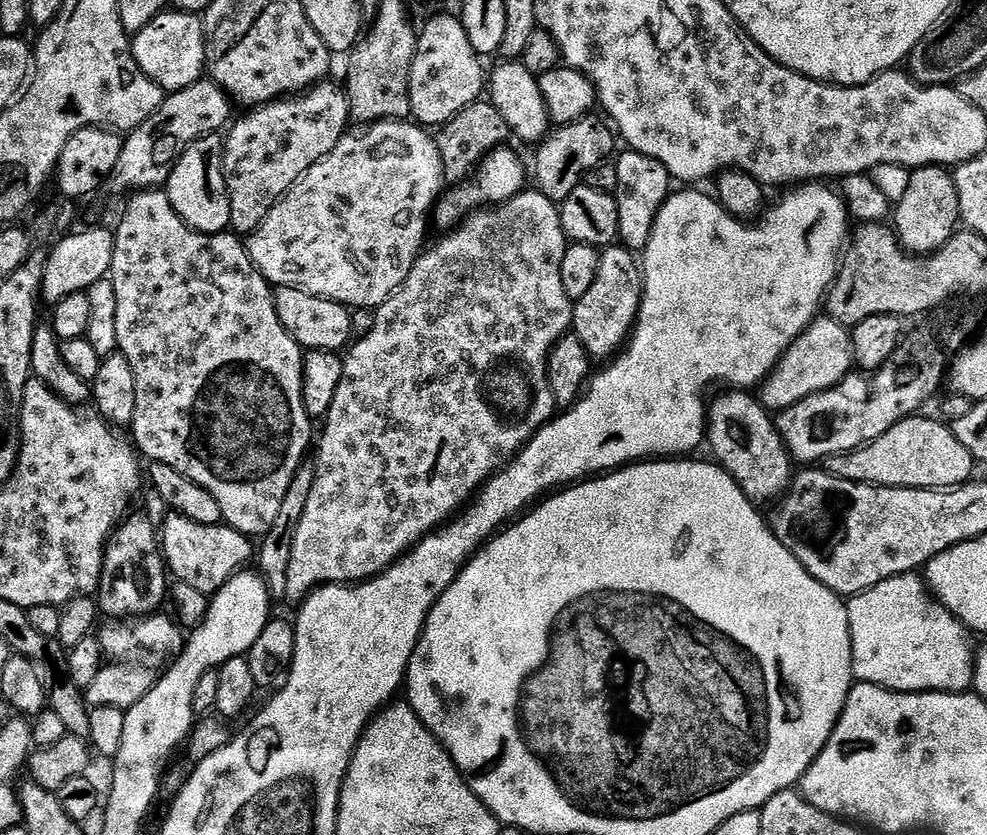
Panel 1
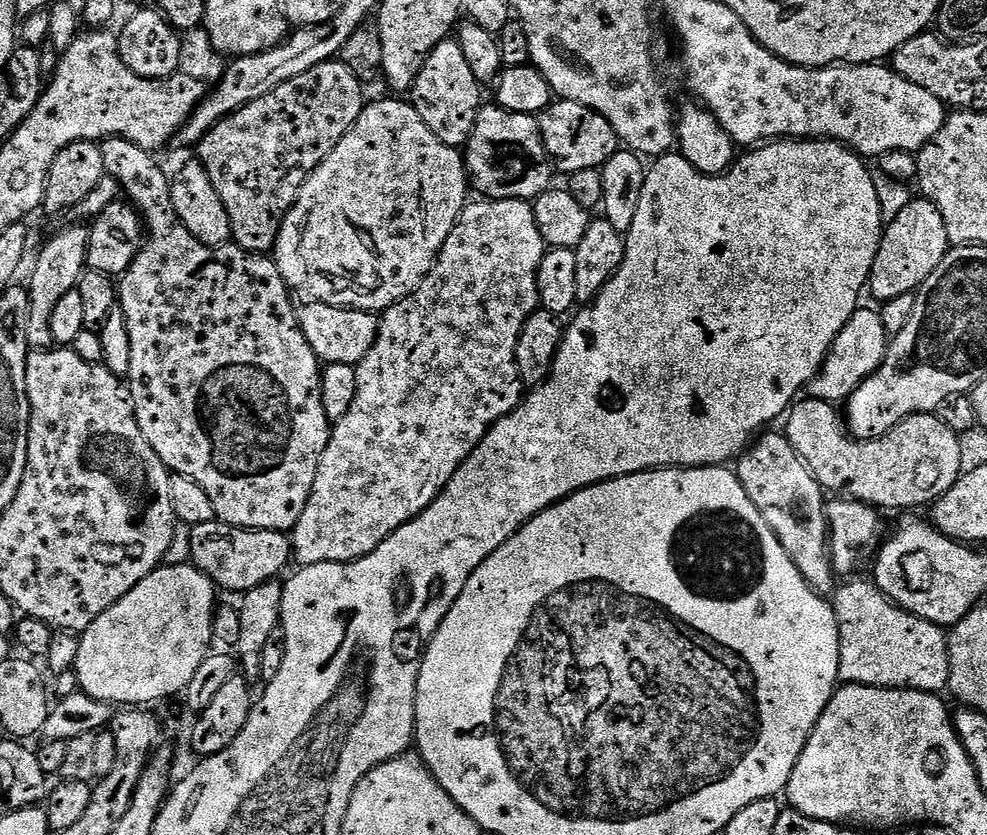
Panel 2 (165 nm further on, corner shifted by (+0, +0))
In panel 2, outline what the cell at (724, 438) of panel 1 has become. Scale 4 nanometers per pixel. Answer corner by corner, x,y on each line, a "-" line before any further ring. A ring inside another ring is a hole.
776,430
765,431
735,461
736,477
742,482
742,490
746,490
750,502
758,506
758,514
766,518
766,526
770,526
778,542
782,542
782,550
790,554
790,562
798,566
802,578
806,578
814,591
831,593
837,587
838,577
832,568
832,555
828,552
826,493
794,446
790,446
787,435
780,433
779,436
772,431

